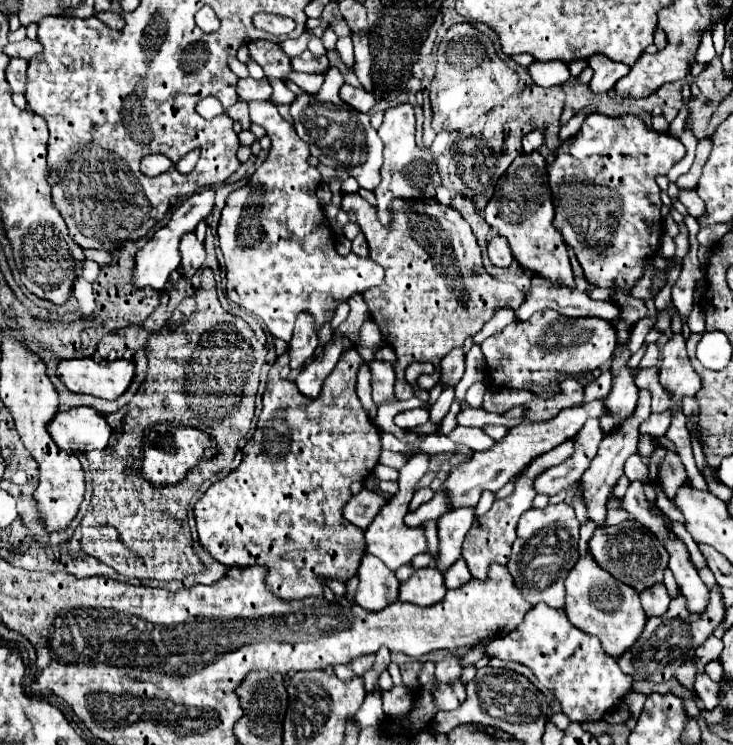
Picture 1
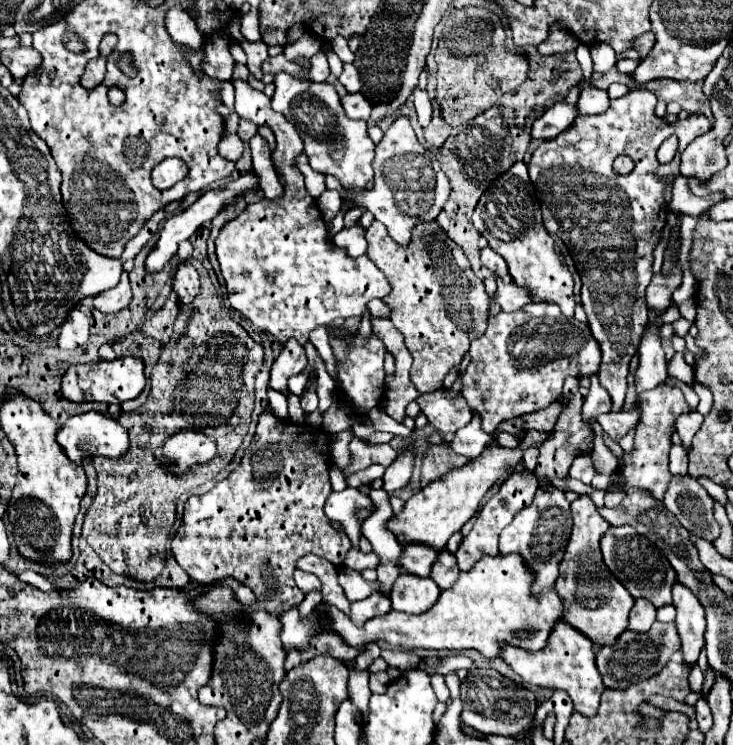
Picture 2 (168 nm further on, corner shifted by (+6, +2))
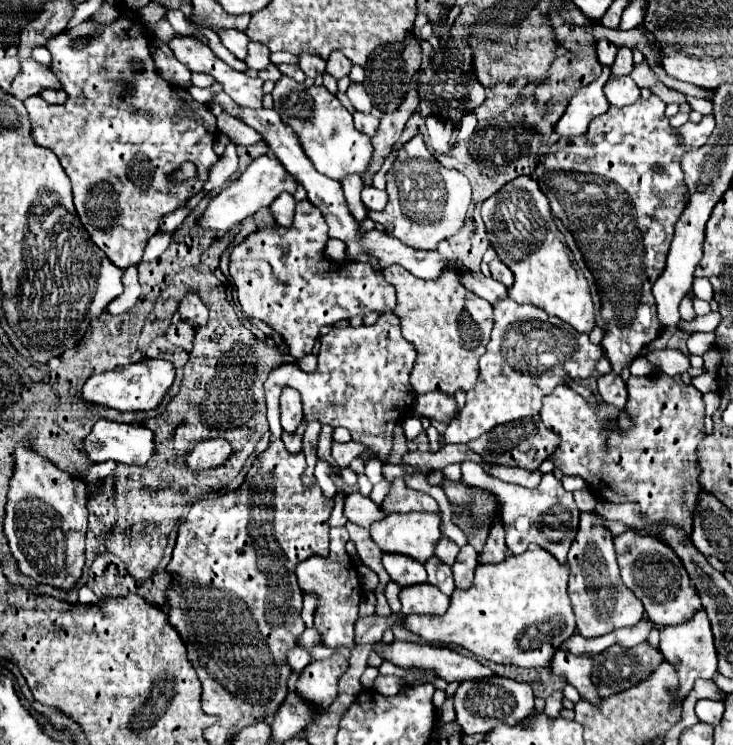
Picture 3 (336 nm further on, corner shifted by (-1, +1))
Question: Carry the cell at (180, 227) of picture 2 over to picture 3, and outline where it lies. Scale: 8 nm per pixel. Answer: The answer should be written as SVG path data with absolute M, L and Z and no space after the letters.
M259 156L249 164L249 168L239 178L233 180L231 186L227 186L219 196L215 196L209 202L199 224L203 228L217 228L227 232L247 216L253 216L259 208L269 206L281 192L295 194L295 190L297 190L297 180L283 168L283 164L279 164L279 160L275 160L275 156Z

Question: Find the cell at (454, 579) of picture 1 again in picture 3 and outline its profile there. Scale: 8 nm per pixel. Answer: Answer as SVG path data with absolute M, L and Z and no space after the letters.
M435 556L431 560L425 562L425 570L427 570L427 582L437 586L443 594L451 596L453 590L455 590L455 584L453 584L453 576L451 576L451 568L441 564Z

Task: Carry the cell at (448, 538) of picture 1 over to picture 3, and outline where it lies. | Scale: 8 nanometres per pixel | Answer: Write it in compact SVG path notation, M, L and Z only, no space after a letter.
M383 554L383 566L389 574L389 578L399 584L401 588L413 586L413 584L423 584L427 580L427 572L421 562L411 560L409 556L399 556L399 554Z

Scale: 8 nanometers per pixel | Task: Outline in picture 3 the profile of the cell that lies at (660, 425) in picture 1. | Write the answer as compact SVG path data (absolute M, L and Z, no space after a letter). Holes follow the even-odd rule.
M659 372L659 376L629 376L629 402L625 408L615 408L607 402L597 402L591 406L583 396L579 396L569 386L555 388L549 396L543 398L541 406L541 420L543 424L559 434L559 444L551 454L551 462L565 474L565 476L579 476L587 482L589 492L601 502L635 502L639 504L643 516L647 516L647 524L659 526L661 522L673 524L675 528L683 530L687 536L691 534L691 512L695 510L695 496L699 494L699 456L697 448L699 442L705 438L705 404L703 394L681 380L679 374L667 376ZM627 414L631 426L621 432L619 416Z

